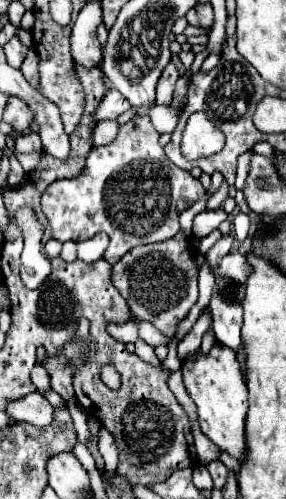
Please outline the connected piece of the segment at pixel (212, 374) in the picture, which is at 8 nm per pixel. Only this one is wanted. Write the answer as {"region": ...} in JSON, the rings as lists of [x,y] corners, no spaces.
{"region":[[[219,341],[213,343],[211,351],[205,355],[201,351],[195,353],[193,359],[181,365],[185,389],[197,405],[201,431],[223,451],[241,459],[245,453],[245,415],[247,415],[247,385],[241,377],[239,363],[235,359],[235,351]]]}

